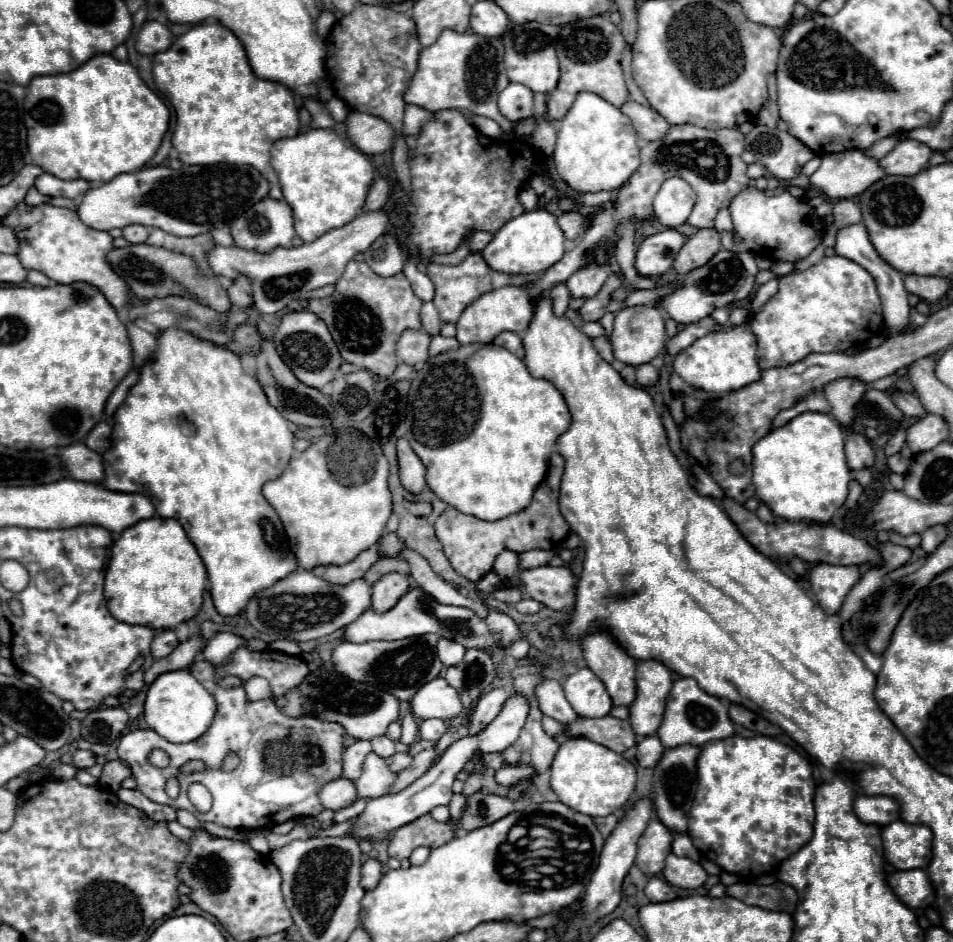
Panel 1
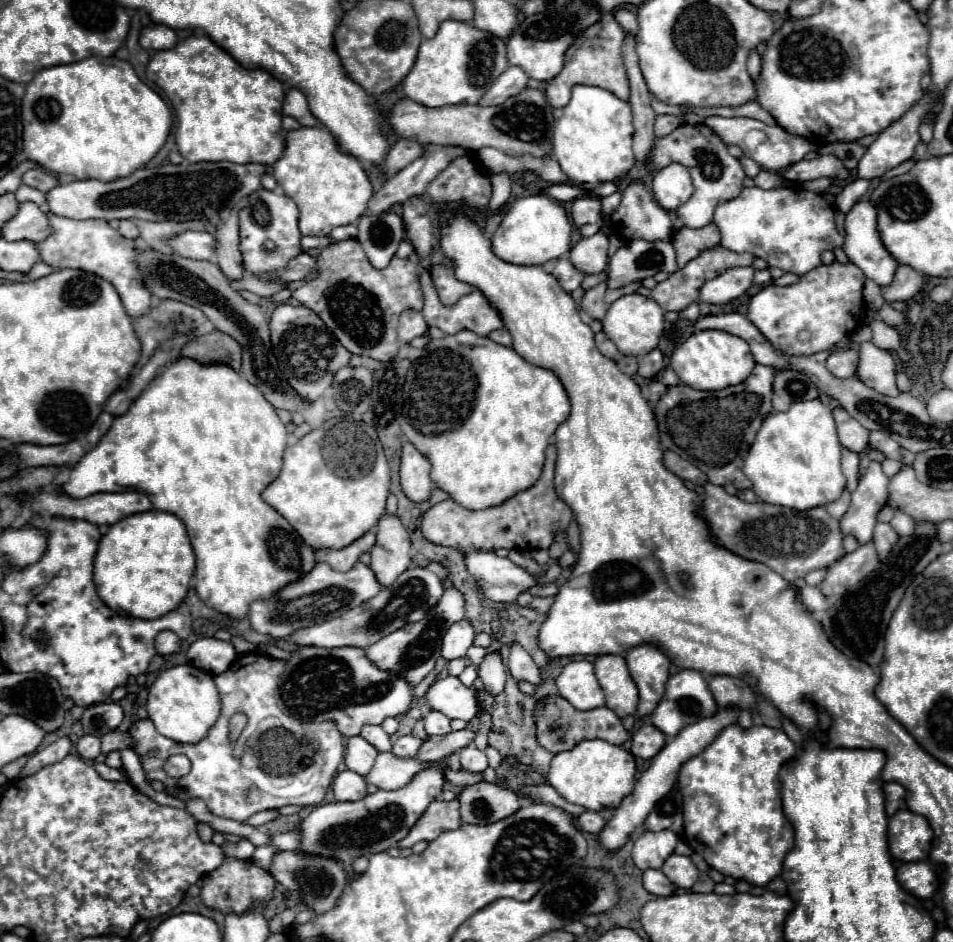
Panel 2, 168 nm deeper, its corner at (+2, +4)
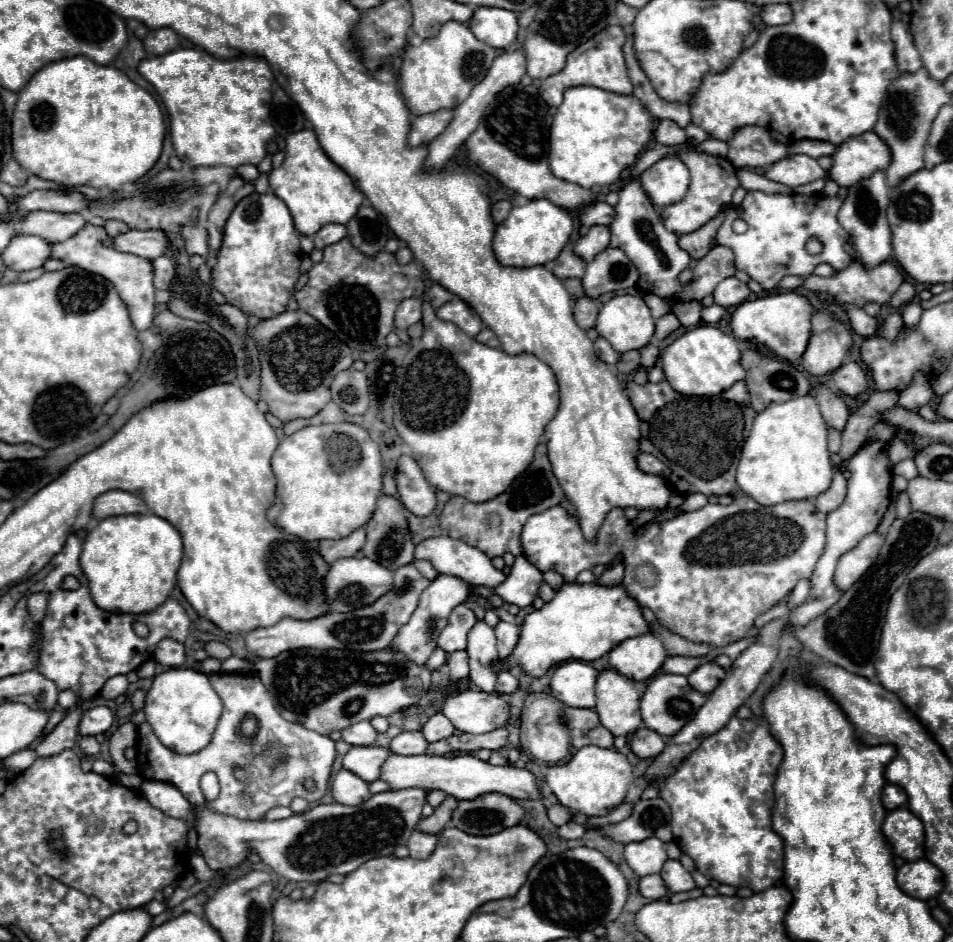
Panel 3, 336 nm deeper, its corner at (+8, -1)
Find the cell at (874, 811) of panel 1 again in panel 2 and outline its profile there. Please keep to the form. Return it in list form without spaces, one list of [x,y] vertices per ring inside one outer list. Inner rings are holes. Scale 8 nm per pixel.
[[[884,783],[884,793],[886,793],[886,813],[892,817],[896,809],[904,807],[904,787],[900,783]]]

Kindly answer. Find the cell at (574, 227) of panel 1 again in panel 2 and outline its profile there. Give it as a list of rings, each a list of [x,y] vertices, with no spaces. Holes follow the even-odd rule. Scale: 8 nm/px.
[[[582,197],[572,203],[572,219],[576,225],[600,223],[602,221],[602,201],[598,197]]]

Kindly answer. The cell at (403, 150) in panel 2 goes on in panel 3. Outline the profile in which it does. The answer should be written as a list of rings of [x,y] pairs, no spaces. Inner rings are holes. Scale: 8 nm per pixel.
[[[440,110],[434,114],[424,114],[414,118],[410,134],[408,134],[408,146],[418,148],[432,142],[438,134],[444,132],[450,120],[452,120],[452,110]]]

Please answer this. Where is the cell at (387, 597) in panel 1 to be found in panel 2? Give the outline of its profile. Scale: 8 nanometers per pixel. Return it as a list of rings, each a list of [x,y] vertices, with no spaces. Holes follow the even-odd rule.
[[[384,513],[378,521],[376,545],[370,551],[372,571],[376,573],[380,585],[388,587],[396,581],[396,577],[410,567],[412,545],[410,535],[402,521],[396,515]]]

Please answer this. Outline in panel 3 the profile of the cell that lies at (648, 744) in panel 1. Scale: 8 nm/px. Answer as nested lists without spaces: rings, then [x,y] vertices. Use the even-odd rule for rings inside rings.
[[[642,726],[632,734],[630,748],[638,758],[644,758],[644,760],[646,758],[656,758],[664,750],[664,738],[656,732],[652,732],[650,728]]]

